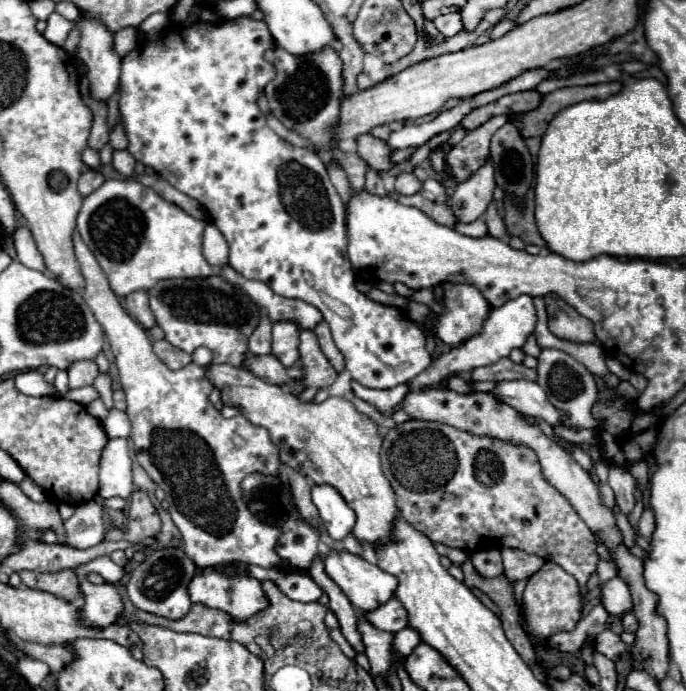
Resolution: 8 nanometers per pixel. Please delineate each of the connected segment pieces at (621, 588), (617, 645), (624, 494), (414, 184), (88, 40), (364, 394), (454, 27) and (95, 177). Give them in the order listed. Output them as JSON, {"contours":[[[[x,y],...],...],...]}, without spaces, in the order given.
{"contours":[[[[614,577],[606,583],[602,583],[602,599],[600,601],[610,615],[620,615],[620,613],[632,609],[632,597],[630,597],[628,585],[620,577]]],[[[604,629],[596,639],[594,639],[594,647],[602,653],[602,655],[606,655],[608,659],[612,659],[612,661],[618,661],[624,653],[626,653],[626,643],[616,635],[616,633],[612,633],[610,629]]],[[[610,467],[610,475],[608,475],[608,485],[614,489],[614,495],[616,495],[616,505],[620,507],[620,511],[624,515],[628,515],[634,507],[634,487],[636,487],[636,481],[634,477],[630,475],[628,469],[622,469],[622,467]]],[[[404,171],[396,177],[396,191],[400,195],[414,195],[420,191],[420,187],[422,187],[422,181],[412,171]]],[[[80,17],[80,31],[78,57],[88,67],[90,97],[108,103],[120,79],[120,57],[112,49],[112,33],[102,23],[88,17]]],[[[352,381],[352,391],[356,393],[356,397],[374,405],[380,413],[390,413],[392,409],[396,409],[396,405],[400,405],[404,395],[408,393],[408,385],[400,385],[400,387],[394,387],[394,389],[380,391],[380,389],[368,389],[368,387]]],[[[448,13],[448,15],[440,15],[434,19],[436,29],[444,35],[444,37],[454,37],[456,33],[462,31],[462,21],[460,21],[460,13]]],[[[86,171],[86,173],[82,173],[82,177],[80,177],[80,181],[78,181],[78,191],[80,191],[80,195],[82,197],[86,197],[86,195],[90,195],[92,191],[96,191],[100,185],[104,183],[104,177],[98,173],[98,171]]]]}

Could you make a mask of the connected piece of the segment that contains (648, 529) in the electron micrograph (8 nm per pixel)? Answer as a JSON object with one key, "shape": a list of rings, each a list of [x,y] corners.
{"shape":[[[646,505],[646,507],[644,507],[644,513],[642,513],[642,517],[640,517],[640,523],[638,523],[638,533],[640,533],[642,537],[650,539],[652,531],[654,531],[654,515],[652,515],[652,509]]]}

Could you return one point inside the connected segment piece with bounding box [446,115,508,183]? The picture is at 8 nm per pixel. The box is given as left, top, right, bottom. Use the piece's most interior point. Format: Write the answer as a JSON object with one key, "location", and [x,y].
{"location":[464,159]}

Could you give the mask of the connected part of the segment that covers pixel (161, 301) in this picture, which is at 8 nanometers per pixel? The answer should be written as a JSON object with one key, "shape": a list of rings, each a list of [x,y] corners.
{"shape":[[[214,275],[208,279],[168,279],[160,281],[148,291],[150,309],[158,327],[164,331],[166,341],[174,347],[194,353],[198,347],[212,351],[214,363],[228,363],[240,367],[240,355],[248,351],[248,335],[260,319],[260,307],[240,291],[236,291],[224,277]]]}

